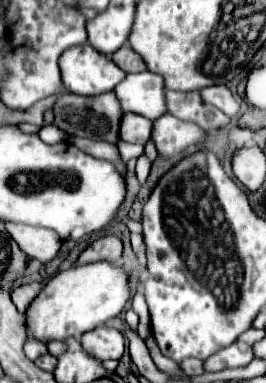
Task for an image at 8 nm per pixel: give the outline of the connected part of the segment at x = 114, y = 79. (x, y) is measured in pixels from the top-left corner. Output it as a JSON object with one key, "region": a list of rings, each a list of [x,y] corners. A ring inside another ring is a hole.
{"region":[[[91,44],[71,46],[59,58],[61,80],[67,92],[79,96],[95,96],[109,92],[125,78],[109,56],[99,54]]]}

